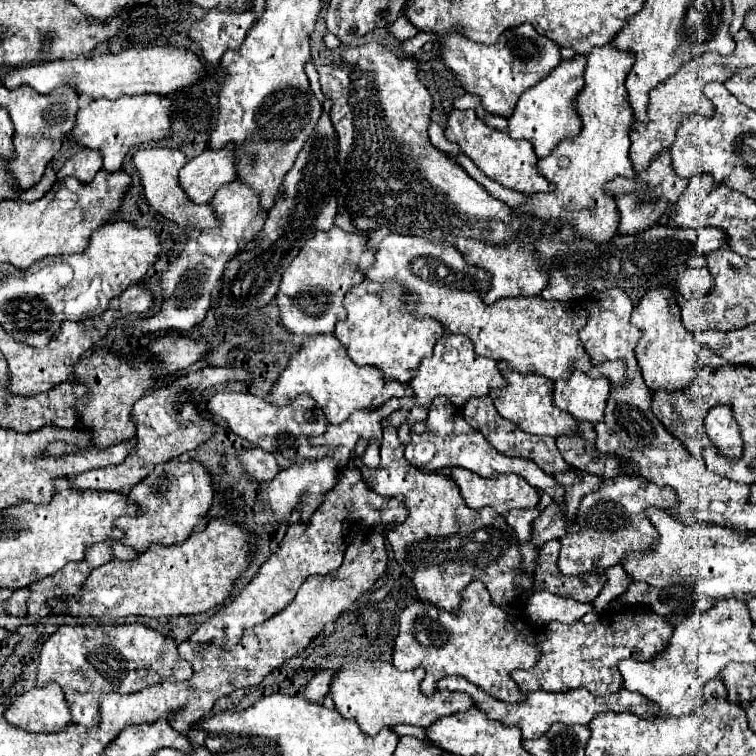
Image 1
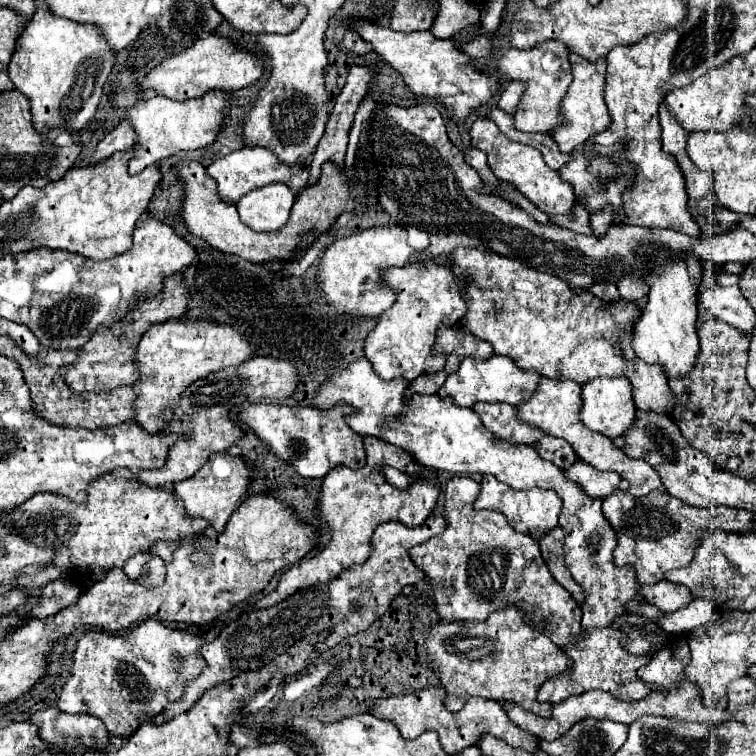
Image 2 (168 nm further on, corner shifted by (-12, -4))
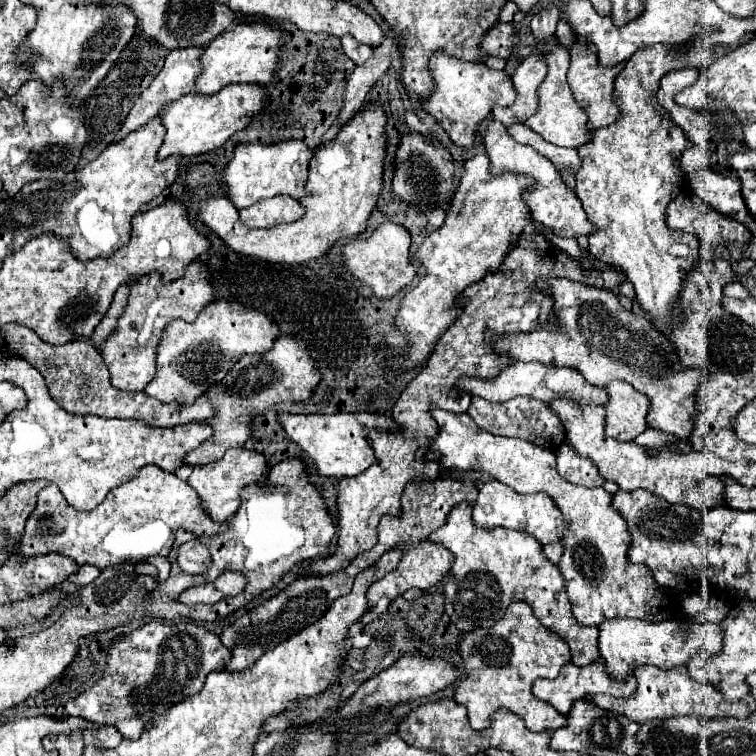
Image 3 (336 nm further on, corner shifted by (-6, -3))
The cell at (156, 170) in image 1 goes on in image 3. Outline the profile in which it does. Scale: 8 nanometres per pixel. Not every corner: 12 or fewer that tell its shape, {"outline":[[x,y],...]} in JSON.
{"outline":[[358,110],[310,160],[306,216],[242,226],[228,198],[198,220],[234,252],[302,264],[360,234],[378,202],[386,114]]}

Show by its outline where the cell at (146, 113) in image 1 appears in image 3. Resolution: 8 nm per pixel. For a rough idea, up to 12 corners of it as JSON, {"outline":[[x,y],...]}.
{"outline":[[230,84],[162,106],[160,158],[220,148],[268,104]]}

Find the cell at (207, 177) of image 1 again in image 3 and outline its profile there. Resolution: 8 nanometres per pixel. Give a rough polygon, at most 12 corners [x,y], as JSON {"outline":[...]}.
{"outline":[[302,140],[240,144],[222,172],[240,210],[306,196]]}

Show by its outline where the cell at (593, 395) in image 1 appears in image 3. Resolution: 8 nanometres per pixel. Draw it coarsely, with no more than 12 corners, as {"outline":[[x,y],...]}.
{"outline":[[626,382],[604,388],[606,438],[632,442],[650,400]]}

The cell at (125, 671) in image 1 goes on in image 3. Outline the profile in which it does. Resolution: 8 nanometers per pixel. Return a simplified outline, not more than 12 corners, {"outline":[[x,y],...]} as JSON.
{"outline":[[196,622],[112,644],[66,714],[138,740],[202,690],[230,650]]}

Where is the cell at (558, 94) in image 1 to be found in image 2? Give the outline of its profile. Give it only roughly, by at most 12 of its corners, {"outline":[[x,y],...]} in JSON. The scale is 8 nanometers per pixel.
{"outline":[[606,59],[572,65],[550,131],[562,153],[608,129]]}

